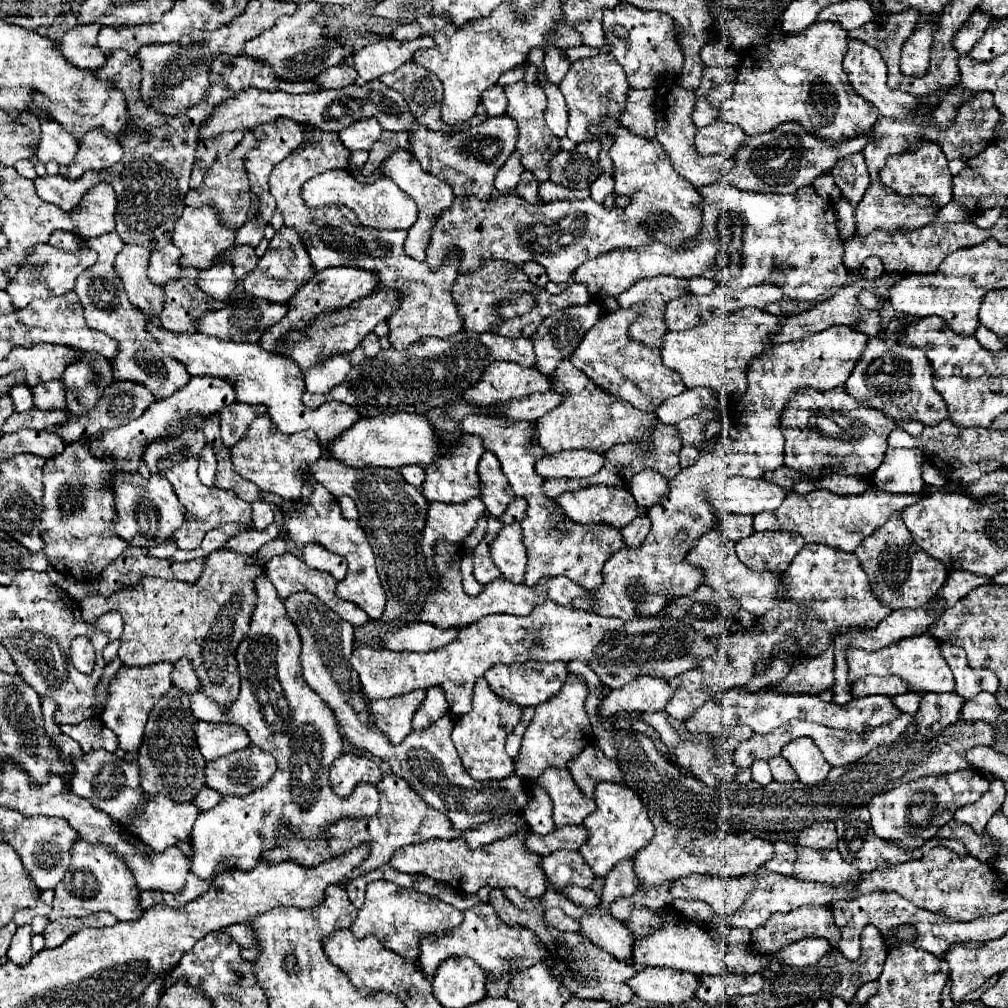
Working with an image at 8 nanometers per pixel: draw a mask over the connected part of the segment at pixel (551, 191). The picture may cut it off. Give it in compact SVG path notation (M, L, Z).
M551 180L541 182L539 184L539 194L543 202L555 202L555 200L583 200L589 196L587 190L573 190L573 188L565 188L561 184L555 184Z

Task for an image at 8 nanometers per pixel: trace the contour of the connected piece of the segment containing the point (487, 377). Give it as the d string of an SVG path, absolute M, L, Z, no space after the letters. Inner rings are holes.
M493 362L481 380L463 392L463 398L477 406L495 406L511 398L523 398L533 392L547 392L549 378L535 368L523 368L515 362Z

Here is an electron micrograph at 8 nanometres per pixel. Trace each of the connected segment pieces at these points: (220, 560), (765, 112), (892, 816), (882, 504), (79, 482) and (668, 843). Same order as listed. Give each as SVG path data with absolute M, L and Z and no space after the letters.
M283 538L267 542L257 552L259 562L251 562L251 556L241 556L229 550L215 550L213 554L207 556L205 570L199 582L195 584L187 584L179 580L163 580L163 578L143 578L139 586L121 590L111 598L105 598L101 594L87 594L81 602L81 614L85 622L95 622L101 614L107 614L111 610L117 610L123 616L123 634L121 634L121 648L119 648L119 658L123 664L131 664L131 656L141 656L139 658L141 664L153 664L161 660L177 662L183 656L191 656L195 672L203 682L201 692L227 706L227 702L235 700L239 694L239 672L235 670L235 650L239 642L243 642L243 638L247 636L247 626L255 604L253 578L265 572L265 564L275 554L283 554L283 552L285 552Z
M815 22L811 28L801 30L799 34L791 34L783 40L767 42L749 50L743 56L741 68L737 72L733 96L721 104L719 118L741 126L747 136L771 132L783 122L799 122L809 134L815 134L823 140L827 138L829 142L843 142L869 134L879 116L879 110L875 110L875 106L855 94L853 86L847 82L847 74L843 74L841 62L847 54L847 42L847 30L843 30L839 24Z
M959 770L943 776L919 778L915 782L901 784L885 794L873 796L867 808L871 816L871 826L875 836L899 844L903 850L913 850L923 846L927 840L935 838L941 826L945 826L957 806L977 802L989 790L989 782L977 770Z
M869 488L861 496L837 496L829 490L813 490L805 496L789 494L779 510L757 514L755 530L791 530L801 534L807 542L827 544L843 552L853 552L875 526L883 526L887 518L919 500L919 494L887 494L875 488Z
M71 442L67 450L59 454L59 458L47 460L43 468L45 496L43 496L41 526L43 526L43 542L45 542L43 552L47 554L51 566L63 576L71 576L83 582L93 582L115 558L119 558L119 554L123 554L127 542L123 542L123 538L119 538L113 528L113 518L115 518L113 494L101 488L101 482L111 478L111 460L105 462L95 458L85 444L87 442Z
M653 810L651 818L655 824L655 836L635 856L635 872L641 888L655 886L659 882L677 880L689 874L711 874L721 878L735 878L735 876L743 876L745 872L757 870L761 864L773 858L773 844L769 840L751 836L749 832L733 834L733 832L719 830L713 836L713 832L675 826L663 820L665 814L659 810Z

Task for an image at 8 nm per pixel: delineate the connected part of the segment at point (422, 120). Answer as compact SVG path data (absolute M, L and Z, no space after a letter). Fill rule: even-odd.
M405 62L399 70L383 74L383 78L379 80L397 90L407 100L417 124L423 124L429 130L447 132L447 126L439 116L443 84L439 82L439 78L435 78L435 74L427 74L427 70L423 70L421 66Z

